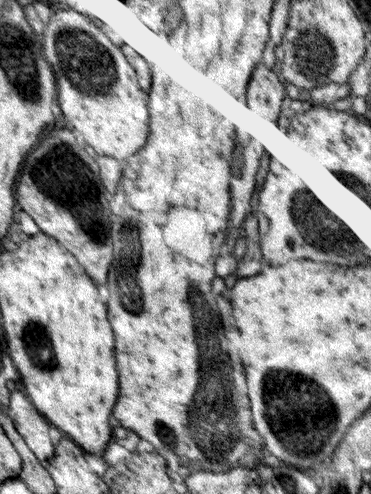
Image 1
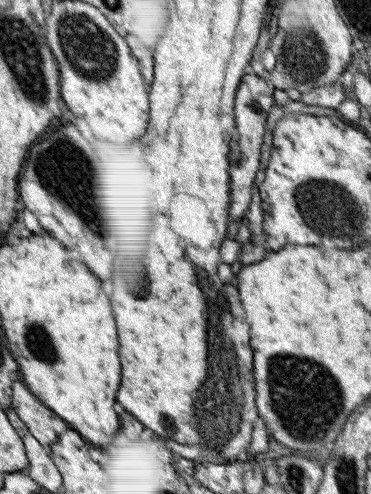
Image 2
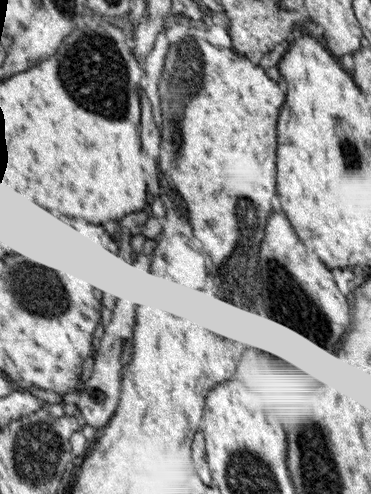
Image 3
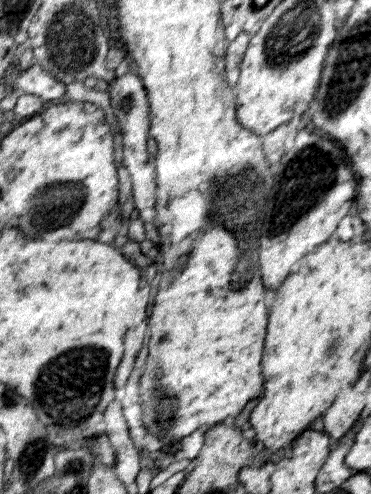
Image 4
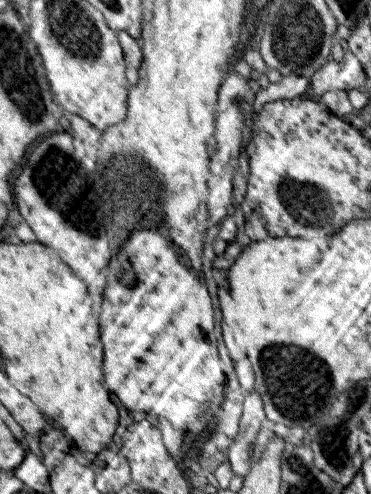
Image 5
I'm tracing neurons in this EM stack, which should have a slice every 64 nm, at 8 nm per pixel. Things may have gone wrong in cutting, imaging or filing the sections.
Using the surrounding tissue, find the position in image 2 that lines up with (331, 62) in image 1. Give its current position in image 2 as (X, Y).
(323, 71)

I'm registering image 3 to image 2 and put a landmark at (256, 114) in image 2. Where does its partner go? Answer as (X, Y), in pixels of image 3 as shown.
(92, 386)

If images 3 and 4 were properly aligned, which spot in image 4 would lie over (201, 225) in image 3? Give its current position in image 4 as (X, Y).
(194, 260)

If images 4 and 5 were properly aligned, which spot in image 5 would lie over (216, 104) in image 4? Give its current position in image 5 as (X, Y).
(154, 104)

